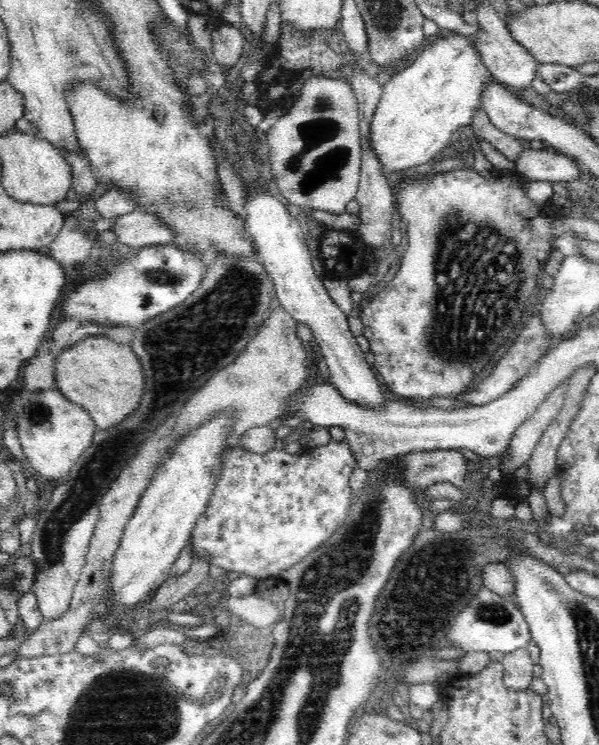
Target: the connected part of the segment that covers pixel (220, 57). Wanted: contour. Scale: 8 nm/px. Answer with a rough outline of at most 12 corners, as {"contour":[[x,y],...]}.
{"contour":[[232,26],[211,32],[221,67],[234,68],[243,55],[243,35]]}

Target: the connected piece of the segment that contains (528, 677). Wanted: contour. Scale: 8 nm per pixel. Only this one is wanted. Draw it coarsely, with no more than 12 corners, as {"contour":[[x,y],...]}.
{"contour":[[527,648],[503,656],[503,681],[516,692],[532,686]]}

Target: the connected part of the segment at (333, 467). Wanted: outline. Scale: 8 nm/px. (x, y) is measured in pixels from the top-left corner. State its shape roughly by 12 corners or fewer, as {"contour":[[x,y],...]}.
{"contour":[[347,440],[224,452],[188,540],[279,576],[348,518]]}

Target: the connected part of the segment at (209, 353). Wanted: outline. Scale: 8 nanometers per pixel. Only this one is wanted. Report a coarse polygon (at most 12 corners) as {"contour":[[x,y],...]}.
{"contour":[[259,257],[135,328],[144,396],[96,431],[31,542],[44,621],[68,612],[100,504],[142,442],[266,322]]}

